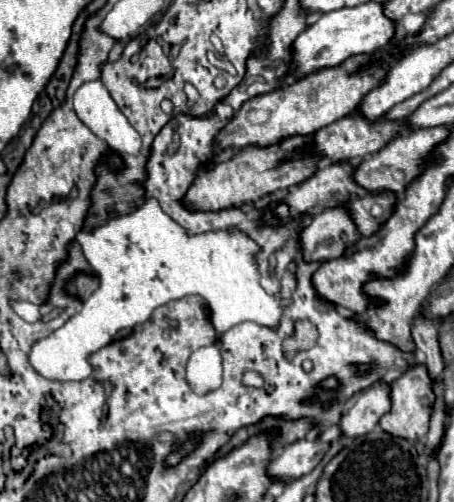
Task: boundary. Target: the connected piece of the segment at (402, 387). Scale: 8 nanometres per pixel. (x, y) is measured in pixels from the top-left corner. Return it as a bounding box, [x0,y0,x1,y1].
[379,364,435,440]

